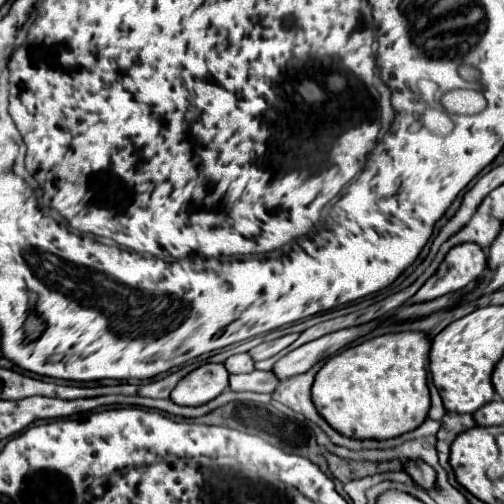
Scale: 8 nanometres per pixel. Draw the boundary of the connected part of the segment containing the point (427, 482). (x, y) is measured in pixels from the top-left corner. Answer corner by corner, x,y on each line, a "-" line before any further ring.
409,461
405,465
405,471
413,477
415,483
419,483
423,489
435,487
435,471
425,461

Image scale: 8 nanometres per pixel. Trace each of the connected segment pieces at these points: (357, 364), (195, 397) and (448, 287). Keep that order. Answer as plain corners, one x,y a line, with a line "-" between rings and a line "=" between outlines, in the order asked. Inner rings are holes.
399,331
367,339
331,357
313,383
313,403
325,421
357,439
391,439
419,427
429,411
427,363
431,341
425,331
=
207,363
183,377
171,391
177,405
205,405
229,387
229,373
221,363
=
463,243
453,247
443,259
437,273
425,281
425,285
413,295
411,301
431,301
445,293
465,289
465,285
477,281
487,269
487,255
479,245

